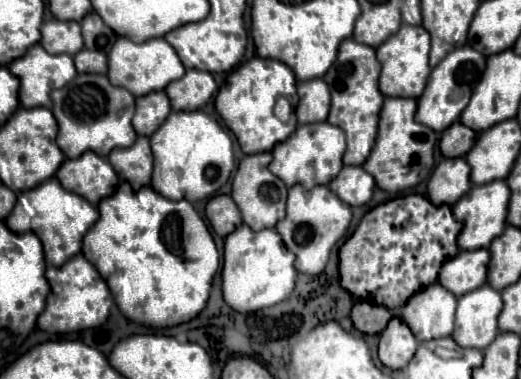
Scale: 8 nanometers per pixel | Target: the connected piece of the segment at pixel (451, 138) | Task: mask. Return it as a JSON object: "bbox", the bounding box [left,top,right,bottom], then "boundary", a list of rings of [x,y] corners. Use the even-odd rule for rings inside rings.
{"bbox":[439,122,477,158],"boundary":[[[455,122],[451,124],[451,128],[447,128],[441,134],[439,148],[445,158],[461,158],[471,150],[475,140],[477,140],[477,134],[471,128],[467,128],[461,122]]]}

